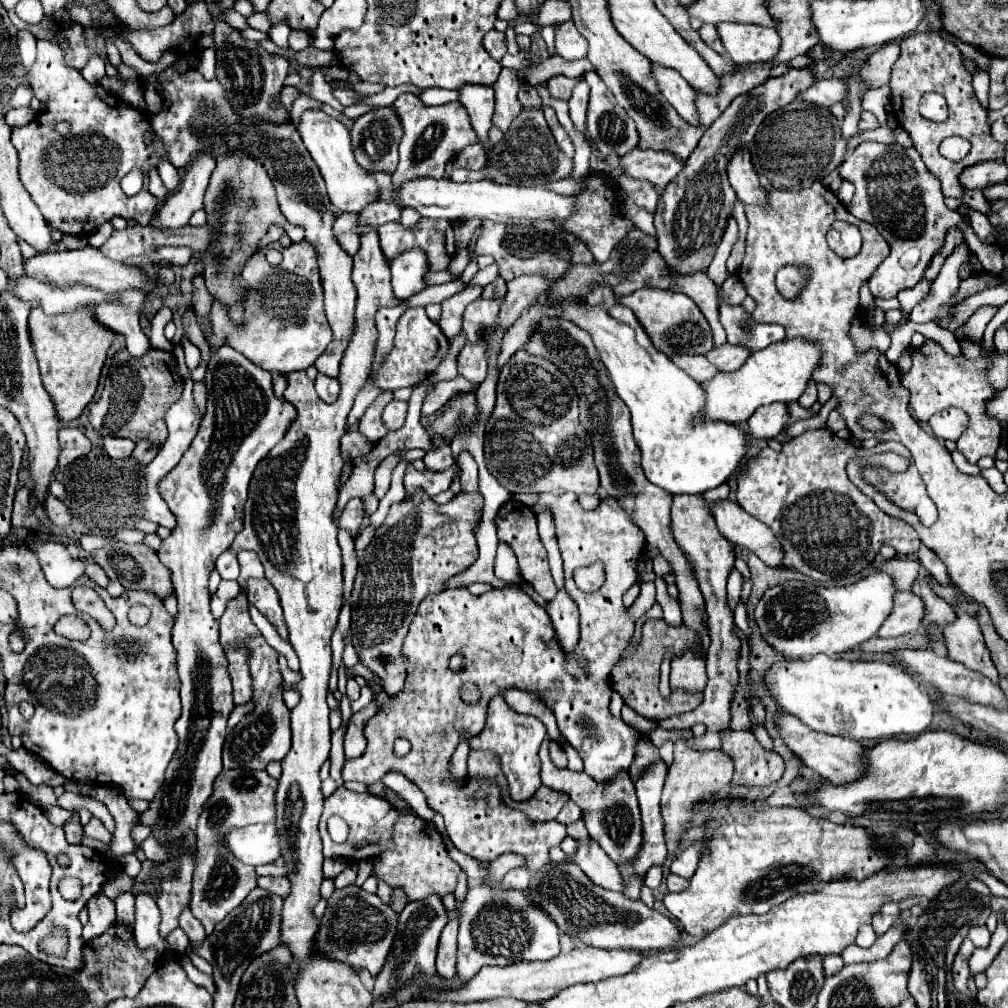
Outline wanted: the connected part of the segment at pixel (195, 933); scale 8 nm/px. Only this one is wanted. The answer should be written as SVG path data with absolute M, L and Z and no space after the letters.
M186 908L186 910L180 914L178 924L180 924L180 928L188 934L188 938L190 938L190 942L192 942L192 944L200 944L200 942L206 938L206 934L204 934L204 928L202 928L200 920L196 920L196 918L192 916L190 908Z

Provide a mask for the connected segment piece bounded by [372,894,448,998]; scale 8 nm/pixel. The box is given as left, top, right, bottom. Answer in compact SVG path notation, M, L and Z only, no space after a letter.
M432 894L424 900L416 900L416 902L406 904L406 908L398 916L398 936L394 940L392 952L386 958L384 968L376 976L376 986L372 992L376 998L388 996L390 990L400 988L402 984L406 984L406 980L410 980L418 972L422 972L422 974L434 974L436 972L434 958L436 958L436 950L438 950L440 932L442 932L446 922L448 922L448 912L442 904L442 898L436 894Z

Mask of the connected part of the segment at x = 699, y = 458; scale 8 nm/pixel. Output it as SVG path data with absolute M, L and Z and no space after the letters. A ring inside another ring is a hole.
M550 288L532 300L532 304L538 302L548 302L548 308L566 312L568 320L592 336L618 396L632 412L634 440L642 456L640 464L652 484L674 494L702 494L728 480L746 454L744 432L726 422L698 422L704 406L700 384L654 348L632 310L620 302L614 306L590 306L586 300L572 296L552 300Z

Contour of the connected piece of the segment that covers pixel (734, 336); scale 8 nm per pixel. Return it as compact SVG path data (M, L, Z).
M720 294L720 322L728 334L728 342L748 348L748 352L762 350L786 338L782 326L754 322L750 314L742 310L742 306L728 306L722 300L722 294Z

